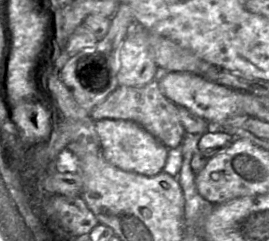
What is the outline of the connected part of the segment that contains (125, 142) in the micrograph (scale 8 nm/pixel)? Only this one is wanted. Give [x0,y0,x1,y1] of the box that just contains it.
[95,119,168,177]

